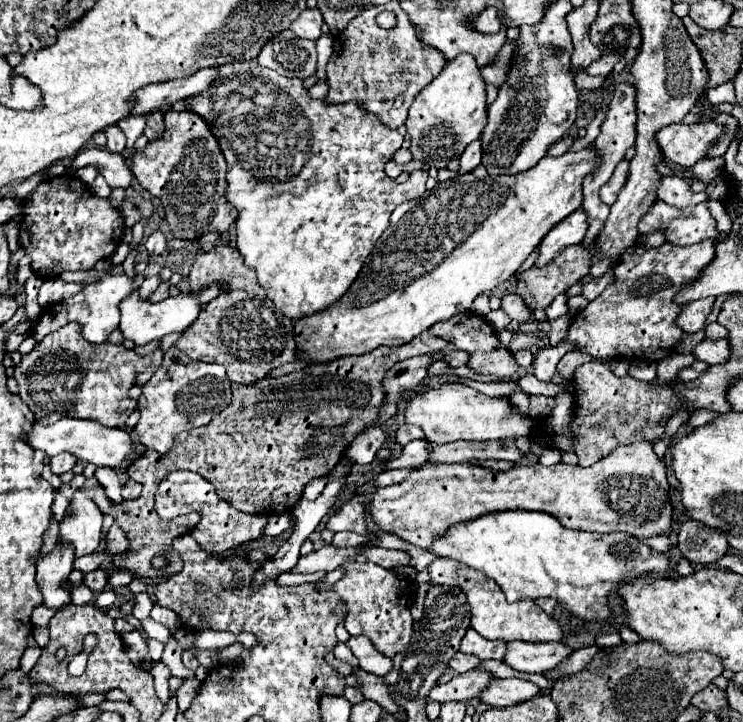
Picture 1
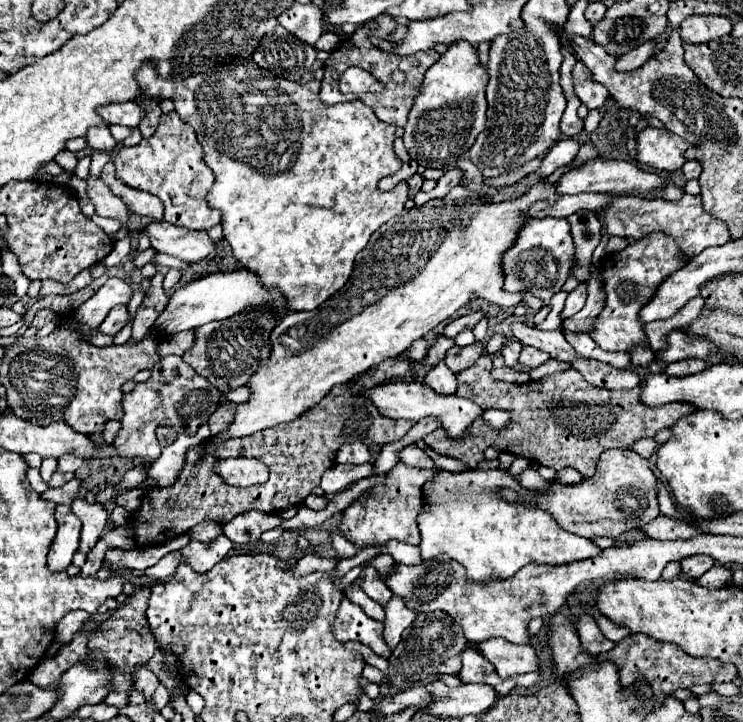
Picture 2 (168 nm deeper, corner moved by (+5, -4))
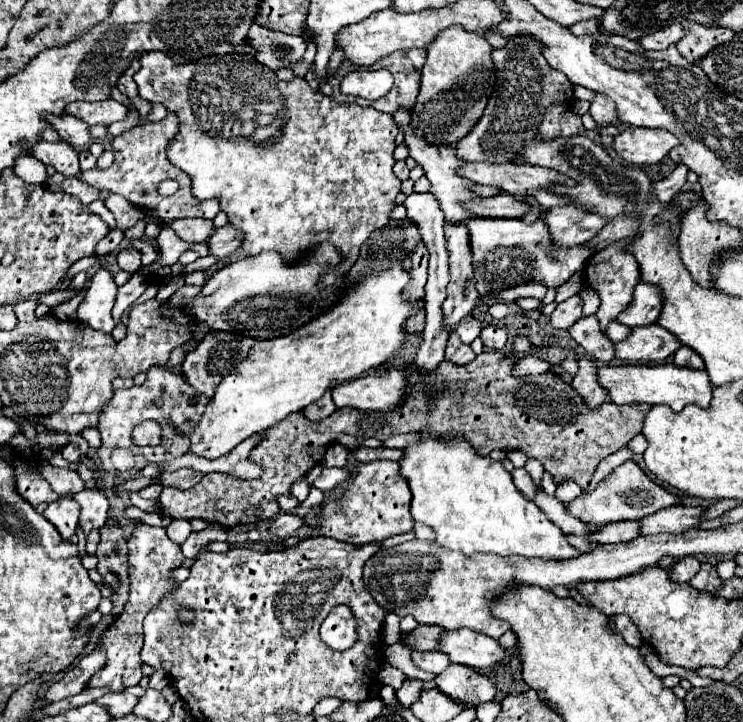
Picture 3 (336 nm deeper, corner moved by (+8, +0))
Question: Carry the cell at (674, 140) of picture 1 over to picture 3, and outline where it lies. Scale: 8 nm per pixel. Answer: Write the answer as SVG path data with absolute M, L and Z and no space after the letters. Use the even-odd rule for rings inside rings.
M627 128L613 138L613 150L629 164L657 164L679 140L661 128Z

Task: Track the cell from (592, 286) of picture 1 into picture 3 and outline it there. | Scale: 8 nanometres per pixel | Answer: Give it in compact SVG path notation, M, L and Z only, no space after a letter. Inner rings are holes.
M571 296L565 302L557 304L557 308L551 314L551 324L559 330L569 330L579 318L581 318L583 300L579 296Z

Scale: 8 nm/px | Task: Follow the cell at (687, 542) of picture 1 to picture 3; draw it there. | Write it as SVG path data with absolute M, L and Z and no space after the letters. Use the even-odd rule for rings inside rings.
M685 556L673 564L673 568L669 570L669 580L671 582L689 582L699 572L699 566L701 566L701 562L697 558Z

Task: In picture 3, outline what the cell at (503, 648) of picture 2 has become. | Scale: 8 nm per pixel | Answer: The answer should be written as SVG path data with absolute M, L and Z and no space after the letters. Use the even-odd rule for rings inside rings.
M469 628L445 630L439 638L437 652L447 654L453 664L469 668L489 668L505 656L505 650L499 648L497 640Z

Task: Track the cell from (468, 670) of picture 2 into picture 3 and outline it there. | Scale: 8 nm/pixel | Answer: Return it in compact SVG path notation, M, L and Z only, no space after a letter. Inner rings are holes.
M449 664L445 672L435 676L435 686L449 696L451 700L463 706L477 706L481 702L489 702L495 698L497 688L487 678L469 670L469 666L453 666Z

